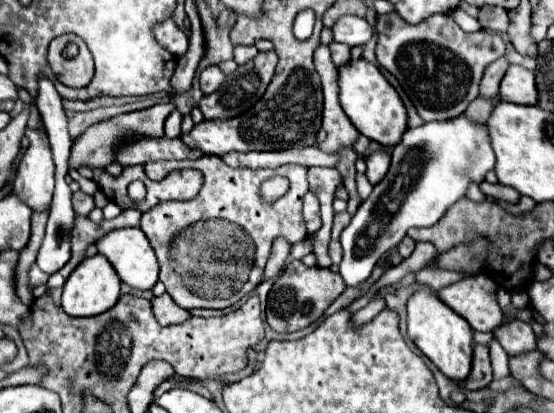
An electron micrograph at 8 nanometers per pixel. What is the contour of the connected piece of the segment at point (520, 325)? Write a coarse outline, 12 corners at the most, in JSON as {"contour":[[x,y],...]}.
{"contour":[[511,319],[493,339],[511,357],[537,349],[531,325]]}

